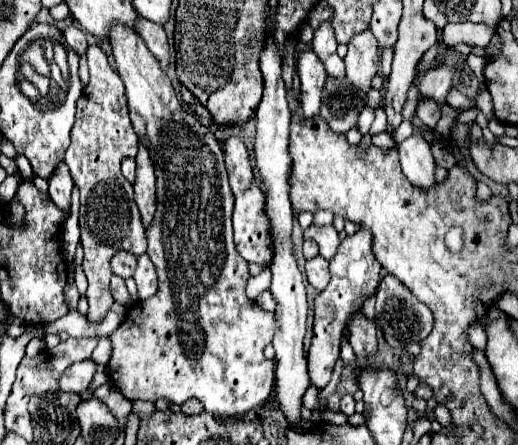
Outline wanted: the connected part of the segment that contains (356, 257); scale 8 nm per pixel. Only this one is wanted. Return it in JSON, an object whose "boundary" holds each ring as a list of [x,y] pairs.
{"boundary":[[[360,227],[354,235],[348,235],[338,245],[334,261],[330,259],[330,273],[332,273],[330,285],[322,293],[318,293],[318,297],[314,301],[314,339],[312,339],[312,347],[308,351],[310,383],[318,389],[322,389],[330,383],[334,365],[340,357],[340,337],[344,333],[344,327],[346,327],[350,315],[354,311],[358,311],[358,305],[362,303],[362,299],[366,299],[368,295],[374,293],[374,289],[380,281],[382,265],[376,261],[374,253],[372,253],[370,231]]]}

